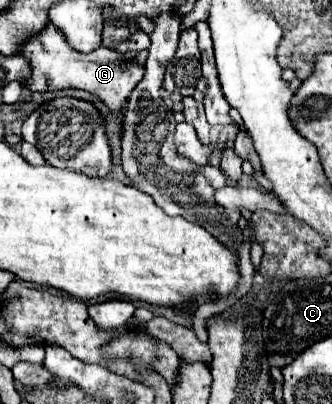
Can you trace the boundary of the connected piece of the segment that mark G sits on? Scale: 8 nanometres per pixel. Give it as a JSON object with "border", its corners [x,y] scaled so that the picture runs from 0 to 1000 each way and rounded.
{"border":[[[145,54],[114,89],[96,89],[78,99],[78,109],[60,124],[60,139],[72,139],[90,158],[96,178],[90,178],[90,193],[72,203],[72,213],[84,213],[96,228],[241,218],[295,238],[349,292],[361,292],[373,257],[386,252],[398,223],[434,188],[434,168],[410,153],[404,153],[404,183],[380,183],[392,153],[410,144],[404,129],[361,134],[349,124],[325,124],[301,114],[271,134],[247,134],[205,109],[199,89],[175,69],[163,69],[157,54]]]}

